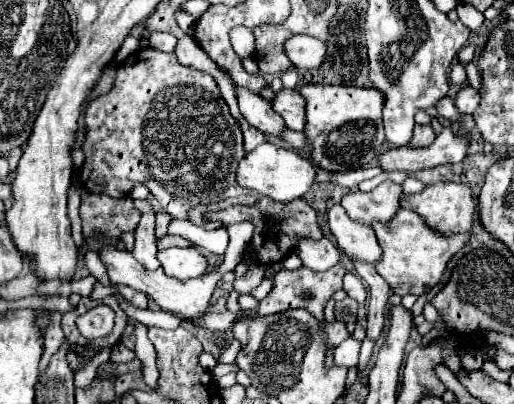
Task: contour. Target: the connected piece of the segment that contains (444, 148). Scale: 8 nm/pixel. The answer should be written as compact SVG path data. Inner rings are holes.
M442 129L430 147L388 149L378 157L378 165L382 171L412 173L412 171L432 169L444 163L460 163L466 157L466 149L468 149L466 137L460 137L450 129Z

